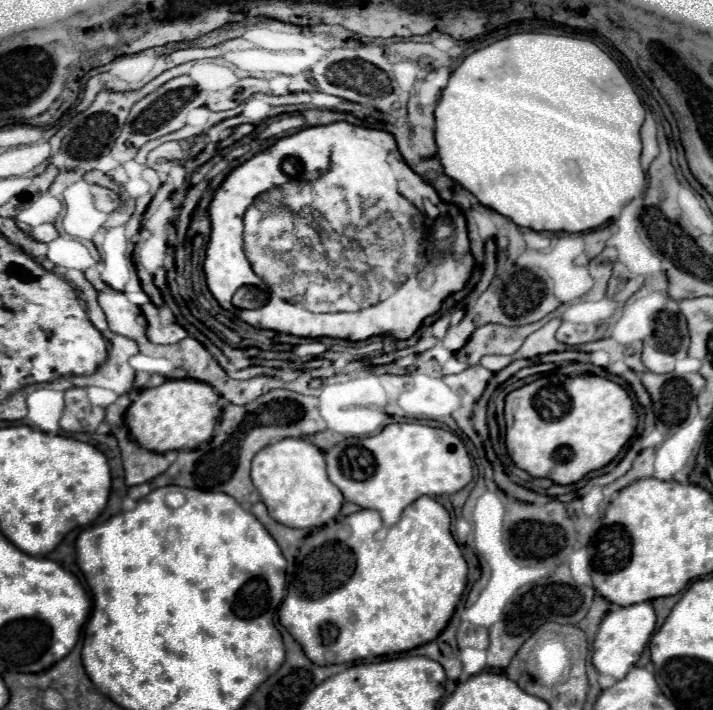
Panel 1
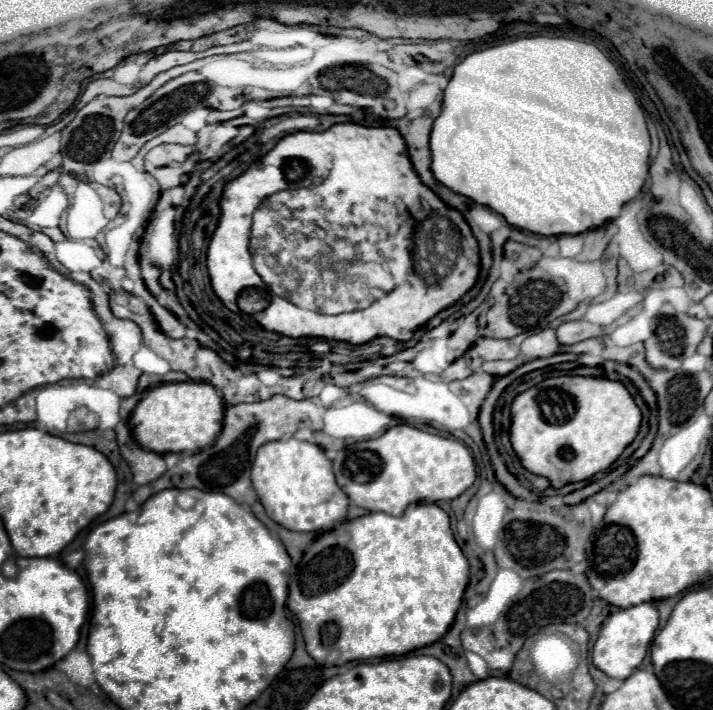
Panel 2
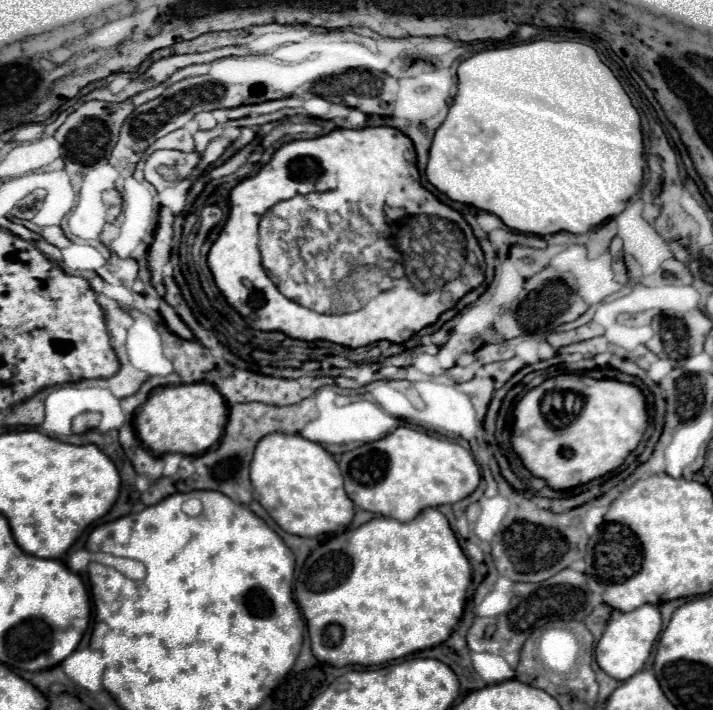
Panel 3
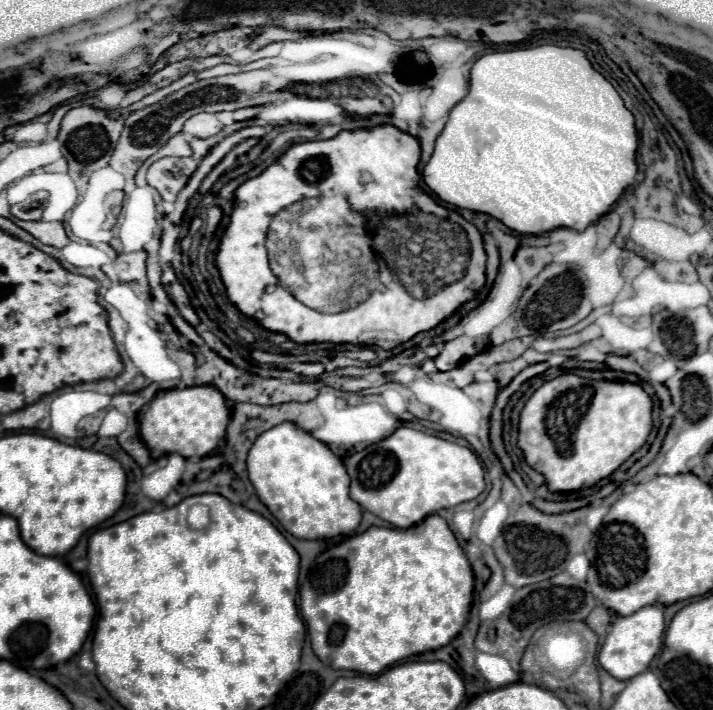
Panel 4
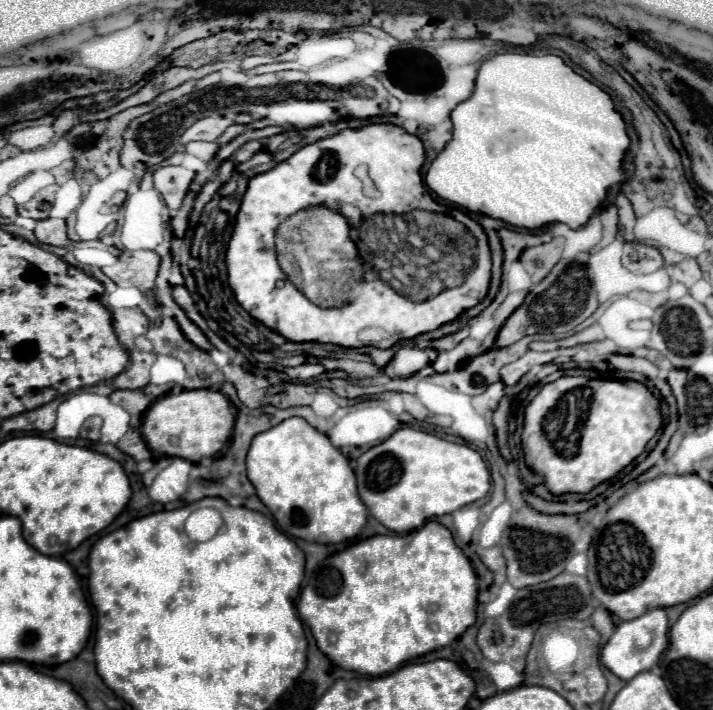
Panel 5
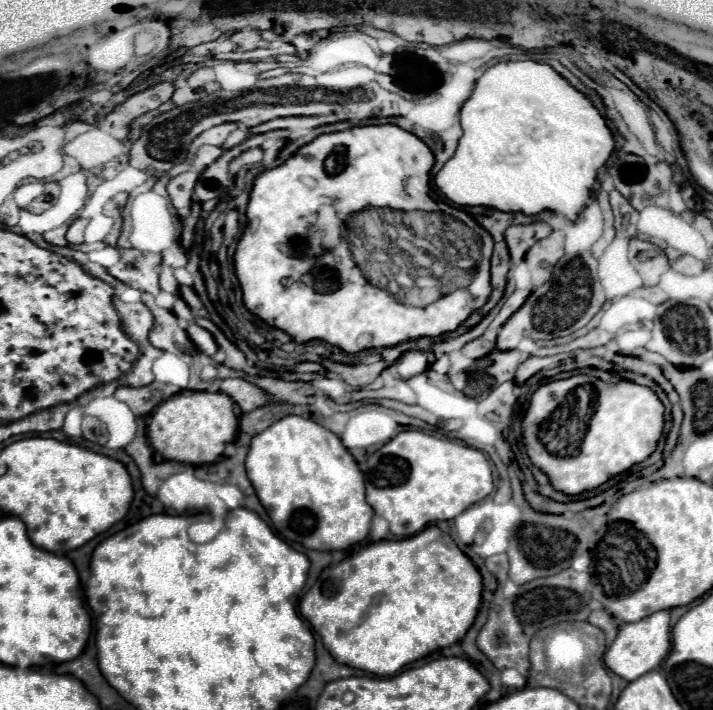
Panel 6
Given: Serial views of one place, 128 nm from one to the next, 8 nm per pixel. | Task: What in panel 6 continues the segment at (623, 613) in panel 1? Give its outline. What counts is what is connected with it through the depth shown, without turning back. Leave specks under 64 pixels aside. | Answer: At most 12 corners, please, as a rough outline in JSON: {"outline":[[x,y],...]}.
{"outline":[[660,610],[624,624],[604,654],[632,682],[670,650],[670,616]]}

